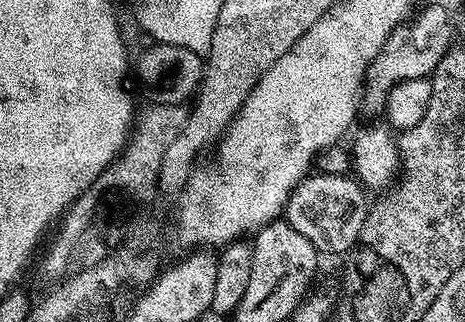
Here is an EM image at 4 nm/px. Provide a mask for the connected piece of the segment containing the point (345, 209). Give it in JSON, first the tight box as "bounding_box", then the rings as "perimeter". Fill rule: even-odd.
{"bounding_box":[284,173,364,255],"perimeter":[[[311,173],[288,196],[284,209],[287,222],[308,244],[312,244],[319,255],[342,254],[355,249],[358,233],[364,230],[364,205],[359,183],[345,174]],[[355,241],[355,242],[354,242]]]}

